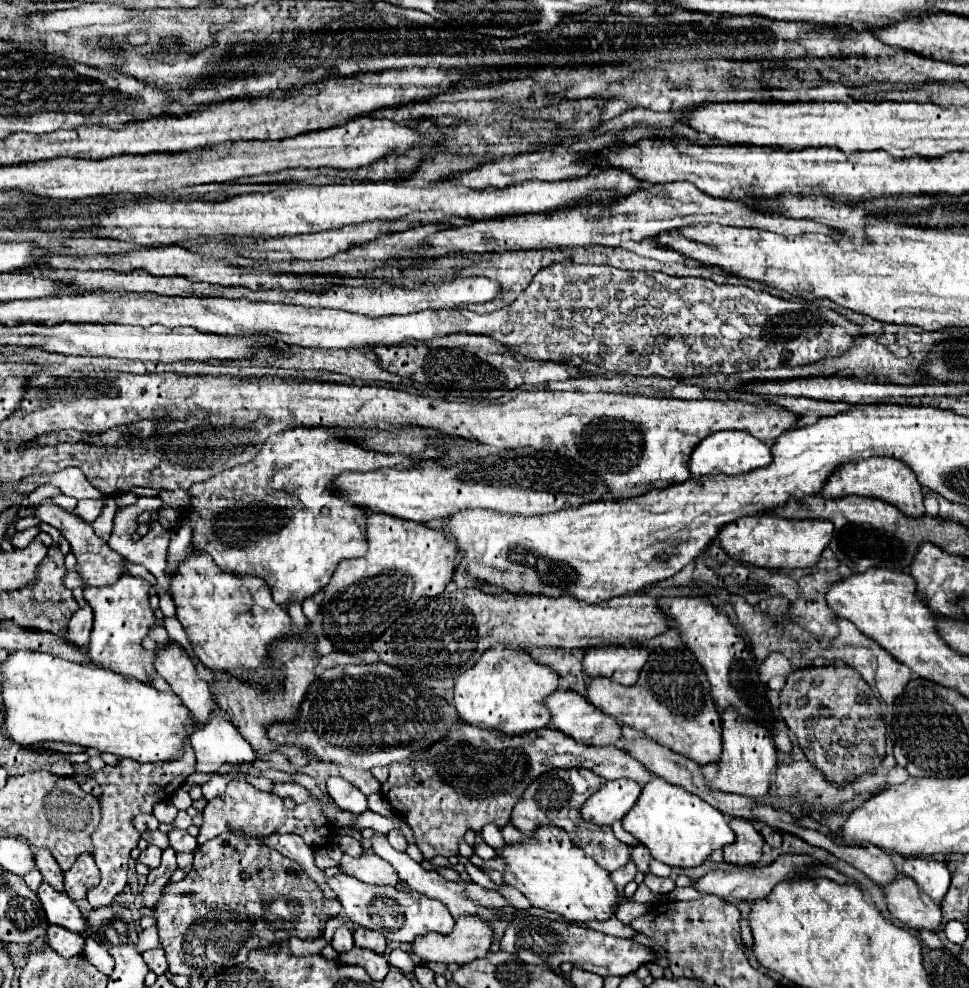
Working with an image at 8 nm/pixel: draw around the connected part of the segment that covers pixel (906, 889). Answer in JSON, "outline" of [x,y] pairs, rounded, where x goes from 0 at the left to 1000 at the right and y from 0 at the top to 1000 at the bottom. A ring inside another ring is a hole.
{"outline":[[[930,887],[926,895],[917,895],[917,899],[911,897],[913,915],[922,929],[936,935],[942,941],[967,941],[971,935],[971,919],[967,913],[963,913],[957,905],[953,905],[944,891],[938,887]]]}

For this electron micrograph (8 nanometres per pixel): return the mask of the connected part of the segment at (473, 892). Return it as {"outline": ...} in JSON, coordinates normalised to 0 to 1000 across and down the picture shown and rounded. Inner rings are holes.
{"outline":[[[482,895],[482,907],[498,917],[507,917],[507,919],[521,919],[521,917],[529,917],[521,907],[517,907],[513,901],[503,901],[496,899],[492,895]]]}

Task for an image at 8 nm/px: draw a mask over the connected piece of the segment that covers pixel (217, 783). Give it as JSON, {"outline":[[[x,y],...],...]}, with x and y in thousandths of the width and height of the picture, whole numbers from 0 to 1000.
{"outline":[[[218,785],[218,789],[207,796],[209,798],[209,808],[220,810],[220,808],[228,806],[232,802],[232,796],[234,796],[234,789],[230,785]]]}

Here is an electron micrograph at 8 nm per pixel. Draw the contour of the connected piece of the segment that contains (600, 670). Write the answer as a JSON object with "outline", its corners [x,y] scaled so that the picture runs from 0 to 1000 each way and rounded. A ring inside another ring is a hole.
{"outline":[[[620,654],[604,660],[602,678],[604,688],[612,688],[616,684],[637,688],[643,694],[651,694],[657,690],[657,684],[668,670],[668,656],[639,656],[639,654]]]}

